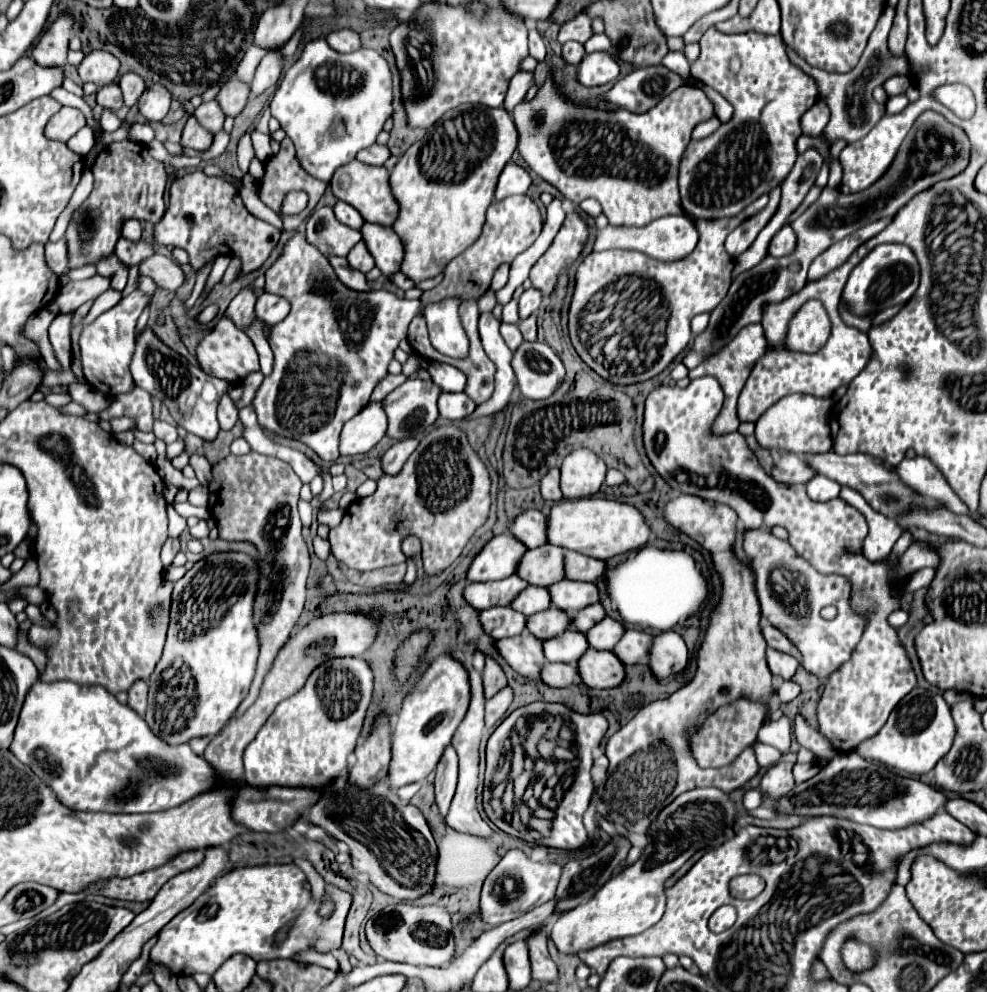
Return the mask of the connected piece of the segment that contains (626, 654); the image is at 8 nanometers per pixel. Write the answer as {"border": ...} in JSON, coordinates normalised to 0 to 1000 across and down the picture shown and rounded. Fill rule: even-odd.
{"border":[[[637,633],[631,639],[631,643],[627,645],[627,649],[623,649],[621,657],[623,657],[623,661],[627,661],[627,665],[631,665],[631,671],[653,667],[656,659],[658,659],[660,645],[662,645],[660,639],[656,639],[651,635]]]}

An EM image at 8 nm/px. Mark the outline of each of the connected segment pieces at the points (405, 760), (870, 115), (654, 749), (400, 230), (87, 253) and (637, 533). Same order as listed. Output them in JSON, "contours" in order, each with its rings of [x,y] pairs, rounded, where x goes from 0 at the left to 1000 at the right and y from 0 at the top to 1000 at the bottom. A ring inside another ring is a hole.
{"contours":[[[[457,661],[441,663],[427,683],[412,698],[404,716],[402,732],[396,750],[396,768],[392,784],[396,794],[406,794],[416,788],[429,788],[445,768],[451,752],[457,748],[465,728],[475,714],[475,685],[471,673]]],[[[898,6],[880,38],[880,44],[870,60],[870,65],[862,71],[862,73],[856,73],[856,75],[842,75],[842,73],[836,73],[836,71],[828,71],[828,69],[822,69],[803,48],[795,46],[795,52],[799,56],[799,60],[812,69],[816,75],[820,75],[825,79],[829,85],[830,92],[834,92],[834,101],[838,103],[838,107],[842,109],[842,121],[838,125],[838,129],[834,131],[834,136],[840,147],[843,147],[848,139],[854,139],[858,143],[868,143],[872,141],[874,137],[878,137],[882,133],[882,129],[893,121],[893,117],[897,115],[895,111],[895,105],[889,105],[882,97],[884,89],[889,87],[887,83],[893,83],[889,81],[893,75],[909,75],[909,69],[905,65],[905,60],[897,60],[897,54],[903,56],[901,48],[899,48],[899,36],[901,36],[901,30],[903,30],[905,19],[907,16],[907,8]],[[889,71],[895,71],[895,73],[889,73]]],[[[688,498],[676,506],[672,512],[672,522],[676,528],[708,546],[720,558],[722,573],[730,583],[730,601],[728,609],[720,615],[718,631],[714,633],[714,641],[706,657],[706,677],[702,685],[678,704],[653,712],[641,726],[637,726],[635,732],[615,746],[613,760],[617,764],[617,776],[611,790],[605,794],[605,819],[625,835],[645,841],[653,841],[658,831],[668,821],[668,815],[688,800],[708,792],[724,792],[739,800],[767,780],[769,770],[761,752],[757,758],[751,758],[749,764],[745,764],[745,770],[716,776],[708,774],[700,764],[696,744],[714,726],[714,722],[728,712],[741,710],[751,702],[777,708],[785,696],[781,688],[783,681],[775,665],[777,649],[769,633],[771,617],[765,599],[765,581],[763,575],[755,571],[743,556],[747,538],[745,514],[737,508],[708,504],[708,500]]],[[[467,105],[439,125],[435,135],[406,157],[402,167],[396,171],[394,188],[404,206],[404,218],[398,232],[410,250],[406,274],[414,282],[427,284],[441,280],[461,258],[473,252],[487,238],[491,212],[499,204],[499,194],[510,169],[524,150],[524,137],[520,119],[512,109]],[[477,139],[479,147],[481,141],[491,141],[489,151],[483,155],[483,163],[479,161],[479,179]],[[437,141],[441,141],[439,155],[437,149],[433,153]]],[[[110,145],[108,151],[100,155],[94,167],[96,188],[90,200],[74,214],[74,224],[70,224],[66,242],[70,254],[70,270],[80,270],[86,266],[98,266],[100,262],[117,254],[117,246],[123,240],[123,228],[127,222],[149,222],[159,226],[167,214],[167,185],[169,173],[165,163],[157,161],[145,145]]],[[[589,502],[568,504],[558,510],[554,518],[554,548],[562,548],[572,554],[615,565],[625,558],[633,558],[656,548],[662,542],[660,532],[653,528],[649,516],[637,508],[629,508],[613,502]]]]}

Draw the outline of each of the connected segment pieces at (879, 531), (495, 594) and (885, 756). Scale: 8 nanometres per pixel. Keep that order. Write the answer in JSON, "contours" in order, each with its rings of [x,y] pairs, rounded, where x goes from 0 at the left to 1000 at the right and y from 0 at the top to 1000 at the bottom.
{"contours":[[[[854,490],[852,494],[852,502],[866,510],[880,528],[880,538],[878,544],[874,546],[874,560],[878,560],[878,565],[895,565],[895,560],[899,560],[905,552],[905,548],[909,546],[909,542],[913,540],[913,532],[909,530],[907,524],[893,520],[891,516],[887,516],[870,496]]],[[[516,581],[506,587],[487,587],[473,589],[469,595],[469,603],[481,615],[493,615],[497,611],[516,611],[518,605],[536,589],[526,581]]],[[[927,694],[907,712],[893,738],[868,754],[868,760],[880,766],[891,766],[921,780],[939,780],[961,758],[966,742],[968,730],[961,718],[961,710],[955,706],[955,702],[951,698],[943,700],[943,696]]]]}

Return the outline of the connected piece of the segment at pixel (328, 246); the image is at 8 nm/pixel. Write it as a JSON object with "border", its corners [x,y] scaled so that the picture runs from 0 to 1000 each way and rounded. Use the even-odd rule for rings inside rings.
{"border":[[[327,208],[325,214],[317,214],[311,222],[311,244],[329,258],[352,258],[364,242],[366,234],[348,228],[333,208]]]}

